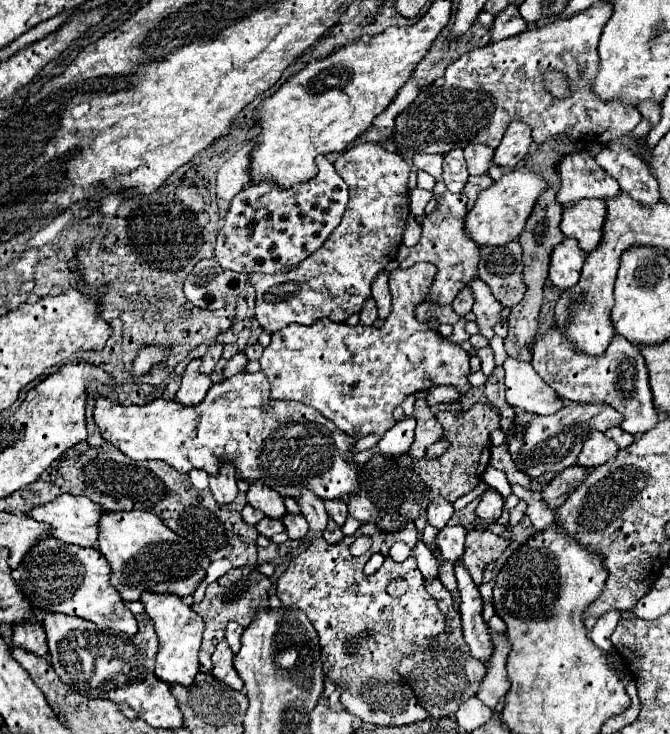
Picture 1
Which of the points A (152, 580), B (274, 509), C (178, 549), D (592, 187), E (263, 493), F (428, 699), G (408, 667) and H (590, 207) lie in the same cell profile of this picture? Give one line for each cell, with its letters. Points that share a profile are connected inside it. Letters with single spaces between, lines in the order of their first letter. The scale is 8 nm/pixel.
A C
B E
D
F G
H

